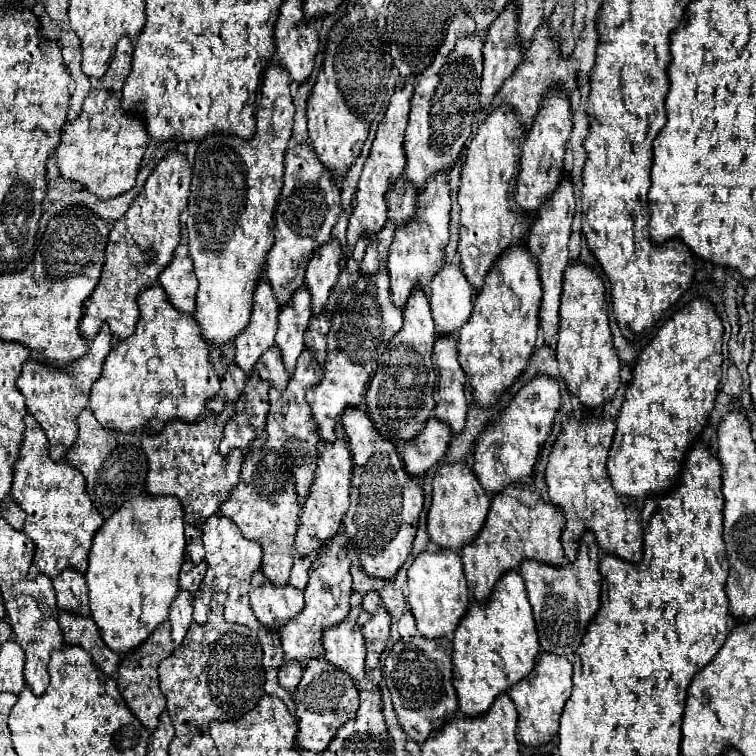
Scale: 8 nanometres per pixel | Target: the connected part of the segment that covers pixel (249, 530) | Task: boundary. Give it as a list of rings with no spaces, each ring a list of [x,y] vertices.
[[[264,445],[244,455],[242,481],[232,489],[232,495],[220,505],[220,513],[232,519],[246,539],[262,543],[262,571],[274,585],[286,585],[294,555],[294,533],[300,513],[294,475],[276,451],[264,451]]]

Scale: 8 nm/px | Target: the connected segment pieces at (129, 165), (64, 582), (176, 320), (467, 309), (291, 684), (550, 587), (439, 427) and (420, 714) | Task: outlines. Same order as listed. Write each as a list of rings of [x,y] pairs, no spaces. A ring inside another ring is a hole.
[[[122,37],[116,45],[108,71],[100,79],[98,87],[92,89],[84,99],[80,117],[62,127],[62,139],[54,153],[58,159],[60,173],[64,177],[82,183],[86,189],[104,199],[116,197],[134,187],[140,161],[150,141],[144,129],[144,119],[120,107],[122,85],[126,75],[130,73],[130,63],[132,63],[132,39]]]
[[[66,567],[60,575],[56,575],[54,589],[56,589],[56,599],[60,609],[76,611],[80,615],[90,615],[88,595],[86,595],[88,587],[86,587],[84,573],[72,567]]]
[[[152,285],[138,295],[138,309],[140,319],[136,323],[134,335],[118,341],[118,345],[112,347],[110,355],[104,361],[100,379],[96,379],[96,383],[92,385],[90,409],[94,411],[102,427],[120,431],[160,431],[164,429],[166,421],[172,419],[196,421],[206,407],[206,401],[220,389],[220,377],[210,363],[210,349],[200,335],[200,327],[196,327],[192,315],[184,315],[184,311],[176,311],[176,307],[168,303],[168,297],[164,295],[164,289],[160,285]]]
[[[442,263],[442,269],[428,285],[436,335],[458,335],[458,329],[472,313],[474,287],[464,279],[460,263]]]
[[[286,659],[280,669],[278,669],[278,681],[284,689],[288,691],[294,691],[296,685],[300,683],[300,677],[302,677],[302,665],[300,663],[292,663],[292,659]]]
[[[588,531],[580,541],[574,563],[552,567],[550,563],[532,561],[520,565],[520,573],[528,591],[528,601],[534,611],[536,631],[540,637],[542,651],[556,653],[572,661],[574,651],[578,649],[582,635],[586,631],[586,625],[592,621],[592,617],[600,607],[602,575],[598,571],[598,561],[600,561],[600,547],[594,535],[590,535]]]
[[[432,417],[420,435],[412,439],[412,443],[402,443],[400,457],[406,465],[406,471],[410,475],[424,475],[434,463],[438,463],[452,439],[452,429],[446,423],[440,423],[440,419]]]
[[[414,635],[408,639],[398,639],[388,651],[388,657],[384,659],[384,681],[392,695],[398,723],[402,725],[406,735],[416,743],[424,743],[458,711],[458,697],[452,685],[450,657],[450,639],[422,639],[422,635]]]

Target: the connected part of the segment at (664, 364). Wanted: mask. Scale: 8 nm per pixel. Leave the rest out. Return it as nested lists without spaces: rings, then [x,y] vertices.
[[[696,297],[684,305],[672,321],[666,321],[656,337],[640,351],[632,365],[632,381],[626,387],[622,409],[616,417],[616,433],[608,453],[608,475],[620,495],[644,499],[650,493],[668,491],[680,475],[680,465],[696,435],[708,423],[718,383],[722,379],[722,319],[706,297]]]

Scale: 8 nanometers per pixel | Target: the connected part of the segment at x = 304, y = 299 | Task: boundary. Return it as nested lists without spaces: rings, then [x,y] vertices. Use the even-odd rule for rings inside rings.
[[[306,287],[296,291],[296,295],[292,297],[292,303],[288,303],[288,307],[280,307],[276,345],[282,351],[282,359],[284,359],[284,365],[290,375],[296,367],[296,359],[300,357],[300,353],[304,349],[304,331],[308,327],[310,315],[312,315],[312,307],[310,307]]]

